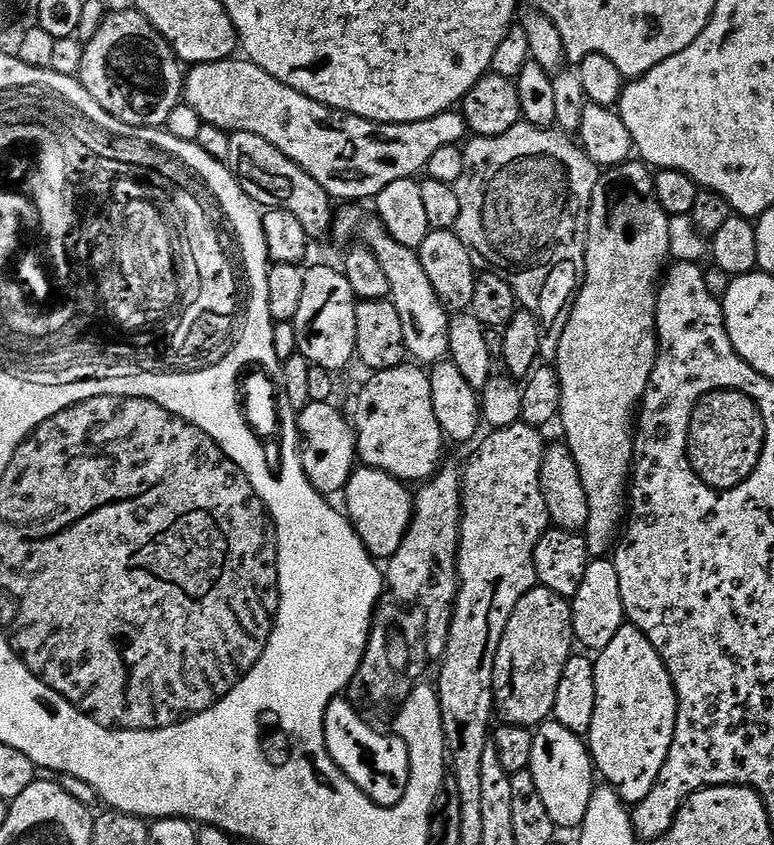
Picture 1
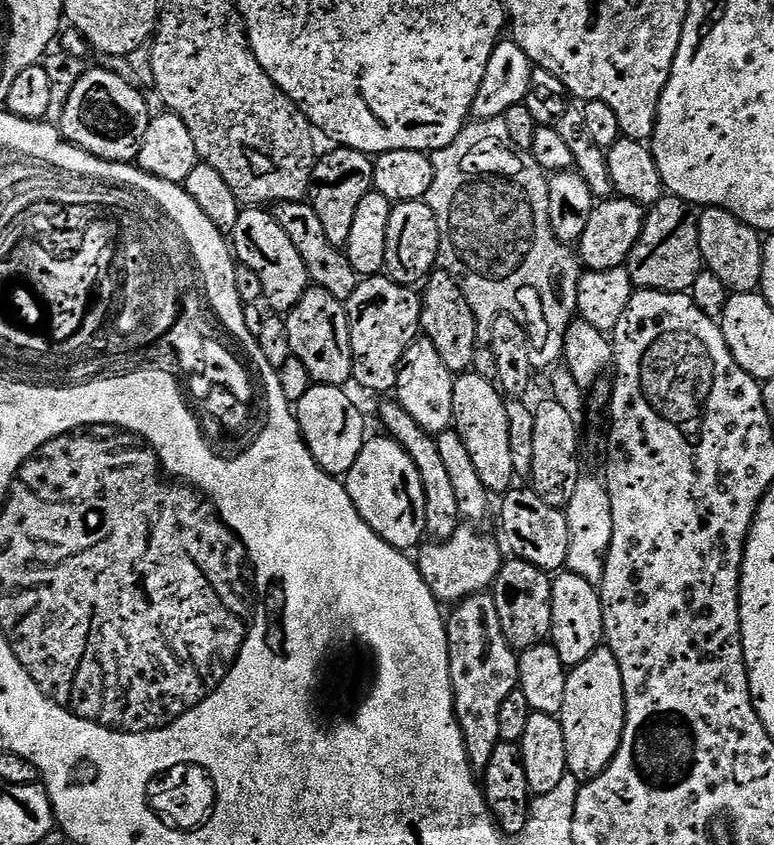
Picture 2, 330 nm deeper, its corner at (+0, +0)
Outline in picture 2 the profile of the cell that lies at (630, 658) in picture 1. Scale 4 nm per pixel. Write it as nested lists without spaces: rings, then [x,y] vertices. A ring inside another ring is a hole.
[[[605,646],[597,647],[584,661],[575,665],[574,672],[580,679],[580,696],[584,699],[584,716],[588,720],[597,720],[600,724],[588,724],[584,728],[584,744],[588,747],[588,756],[592,759],[593,769],[603,770],[613,756],[617,755],[624,728],[620,719],[624,712],[620,703],[624,700],[624,672],[620,669],[620,660]]]

